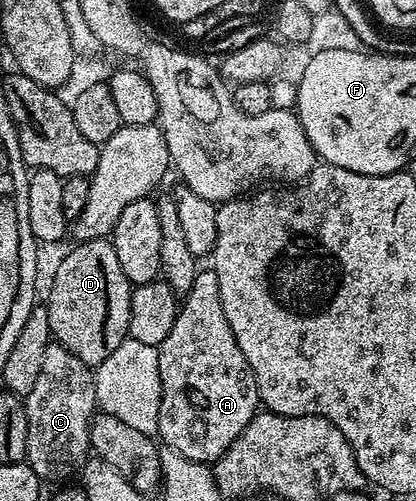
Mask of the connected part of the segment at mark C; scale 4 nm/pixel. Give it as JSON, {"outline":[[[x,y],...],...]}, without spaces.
{"outline":[[[51,343],[43,353],[39,378],[24,401],[27,409],[25,462],[45,483],[76,472],[88,458],[89,425],[97,411],[96,380],[92,370],[61,344]]]}

